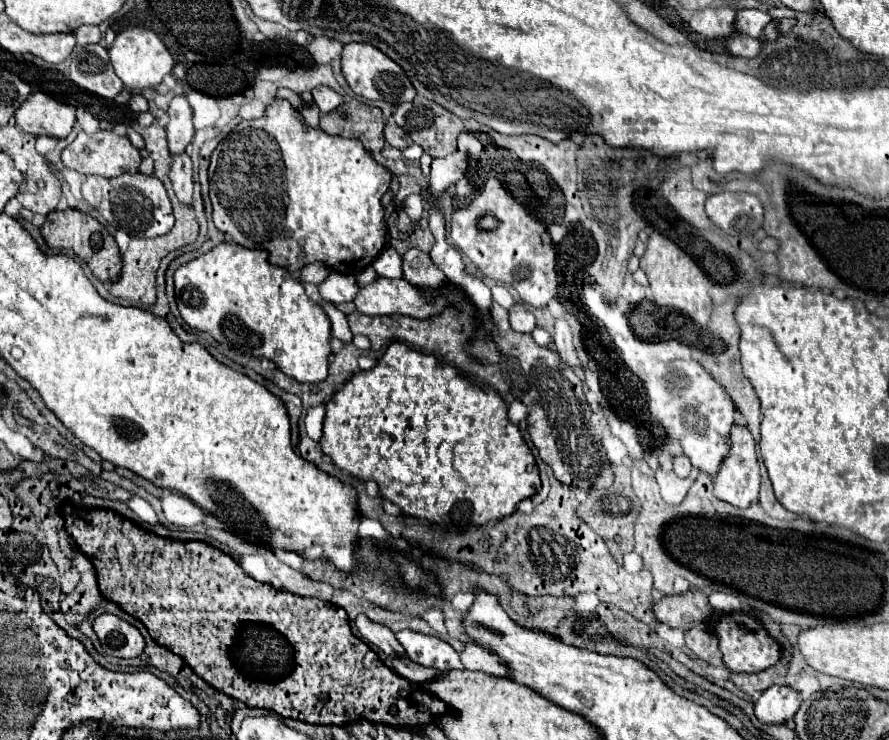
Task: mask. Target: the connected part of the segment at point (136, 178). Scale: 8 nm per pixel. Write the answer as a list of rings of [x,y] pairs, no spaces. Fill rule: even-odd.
[[[128,173],[114,179],[88,175],[82,183],[82,197],[100,211],[114,229],[124,229],[130,237],[158,237],[168,233],[174,225],[168,193],[156,175]]]

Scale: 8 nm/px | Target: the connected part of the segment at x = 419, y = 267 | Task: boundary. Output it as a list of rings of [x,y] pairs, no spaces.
[[[410,249],[404,255],[402,269],[404,269],[404,279],[408,279],[416,287],[438,289],[442,287],[442,283],[446,283],[444,273],[440,273],[440,269],[436,269],[432,259],[418,249]]]

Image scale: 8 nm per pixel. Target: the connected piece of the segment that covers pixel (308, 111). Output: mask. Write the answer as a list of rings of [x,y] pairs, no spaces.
[[[306,103],[306,105],[302,105],[298,111],[302,113],[302,117],[306,119],[306,123],[308,123],[310,127],[318,127],[318,117],[320,117],[320,111],[316,109],[316,105],[314,105],[314,103]]]

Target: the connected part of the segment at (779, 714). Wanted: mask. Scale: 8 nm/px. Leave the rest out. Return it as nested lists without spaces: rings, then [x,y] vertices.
[[[772,685],[760,695],[754,705],[754,711],[762,723],[784,723],[794,717],[800,703],[802,697],[796,689],[788,685]]]

